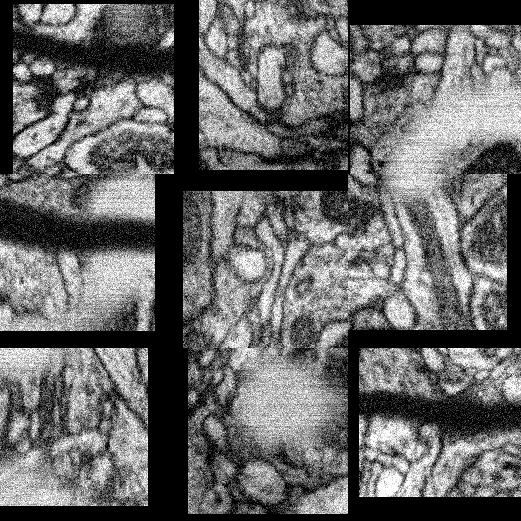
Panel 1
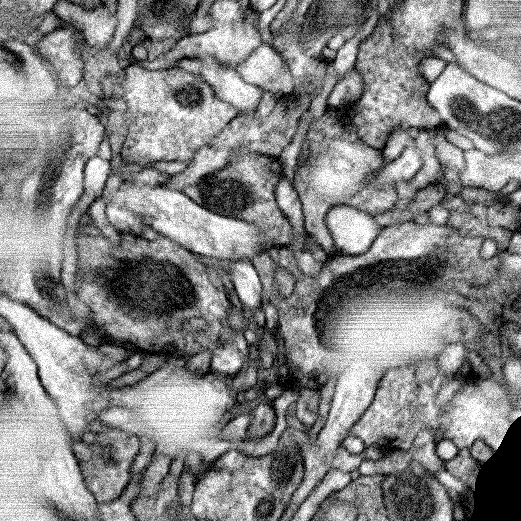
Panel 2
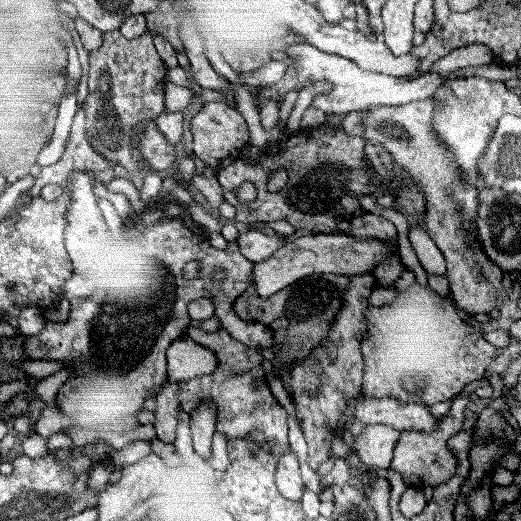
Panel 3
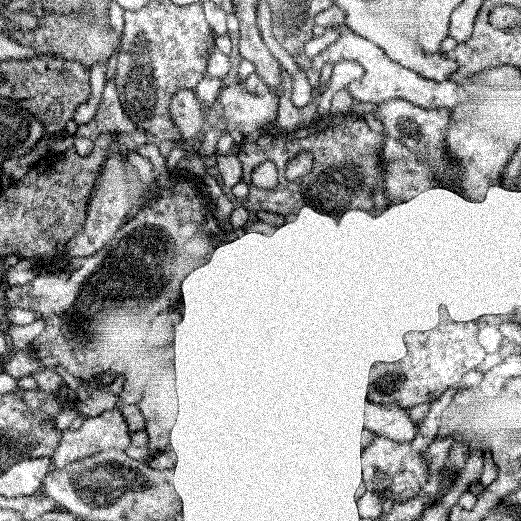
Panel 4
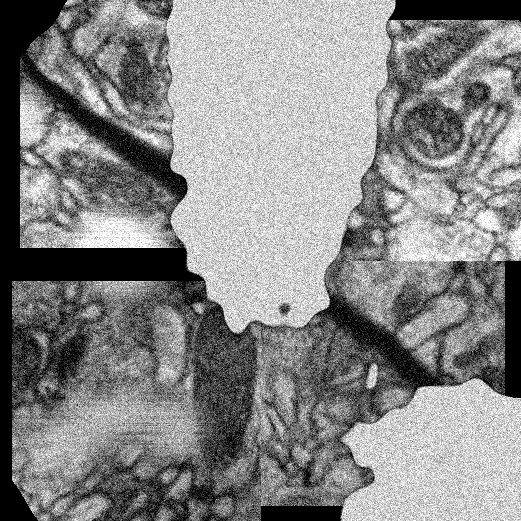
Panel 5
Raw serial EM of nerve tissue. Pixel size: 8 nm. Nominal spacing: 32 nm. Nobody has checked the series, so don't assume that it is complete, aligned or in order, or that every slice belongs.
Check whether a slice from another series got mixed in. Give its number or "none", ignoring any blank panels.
none

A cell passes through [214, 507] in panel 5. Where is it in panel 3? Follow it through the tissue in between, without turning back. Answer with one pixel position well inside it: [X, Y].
[81, 436]

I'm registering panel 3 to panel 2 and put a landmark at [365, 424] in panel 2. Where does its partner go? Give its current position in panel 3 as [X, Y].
[53, 217]

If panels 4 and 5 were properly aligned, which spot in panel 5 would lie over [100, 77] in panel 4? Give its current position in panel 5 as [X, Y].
[63, 213]

